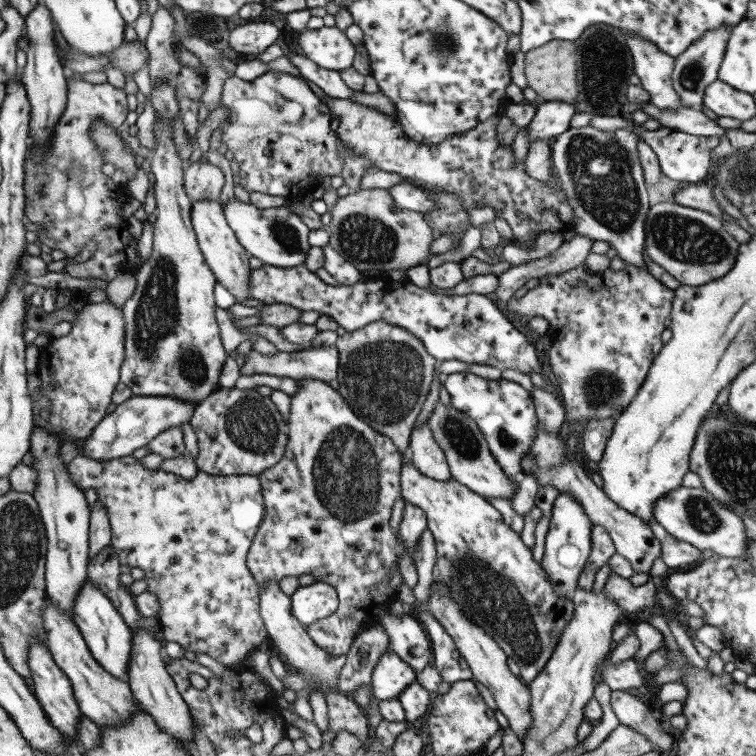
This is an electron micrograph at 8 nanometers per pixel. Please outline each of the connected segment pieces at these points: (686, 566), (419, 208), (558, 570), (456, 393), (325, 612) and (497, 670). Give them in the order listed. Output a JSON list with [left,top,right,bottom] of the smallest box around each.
[[648,519,702,571],[387,183,437,215],[538,493,592,600],[442,371,538,491],[289,581,338,628],[427,581,530,740]]

